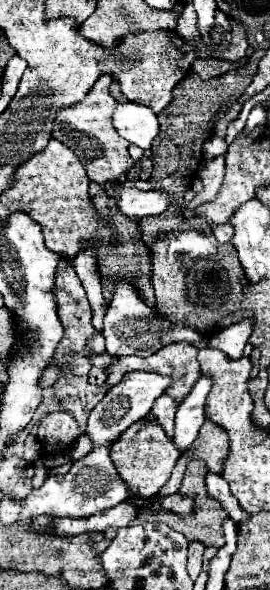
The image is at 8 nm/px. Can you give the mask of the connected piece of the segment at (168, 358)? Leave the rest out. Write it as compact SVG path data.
M175 342L147 358L123 356L119 360L119 366L111 366L111 378L107 380L107 386L101 386L101 388L107 390L119 384L123 374L131 370L147 370L147 372L157 372L163 376L167 376L169 372L169 376L175 378L175 386L171 386L167 394L173 396L177 402L181 402L189 394L189 390L201 376L199 362L197 362L197 348L189 342Z

